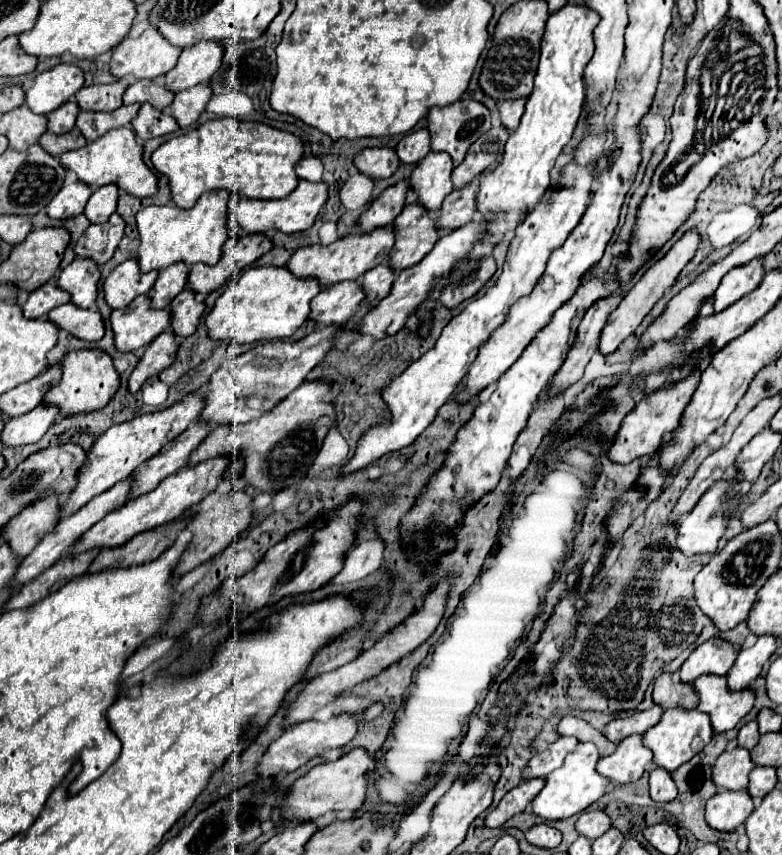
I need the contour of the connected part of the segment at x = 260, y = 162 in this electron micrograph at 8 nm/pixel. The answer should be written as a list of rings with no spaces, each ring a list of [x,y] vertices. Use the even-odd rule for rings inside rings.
[[[222,117],[222,119],[210,119],[198,125],[196,129],[190,129],[188,133],[164,141],[152,153],[152,165],[156,167],[156,171],[164,173],[170,179],[172,201],[182,209],[188,209],[200,199],[202,193],[220,187],[230,189],[238,197],[244,195],[252,199],[282,199],[290,195],[298,185],[298,175],[294,171],[294,165],[302,155],[304,155],[302,139],[288,131],[256,121],[236,121],[232,117]]]

